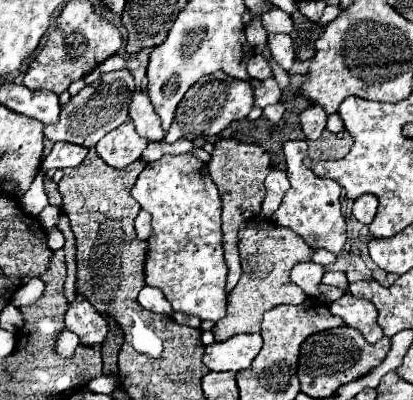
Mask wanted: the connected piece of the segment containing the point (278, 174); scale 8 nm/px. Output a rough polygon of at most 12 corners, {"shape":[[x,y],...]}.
{"shape":[[273,169],[267,175],[267,217],[279,209],[285,191],[291,187],[285,171]]}

